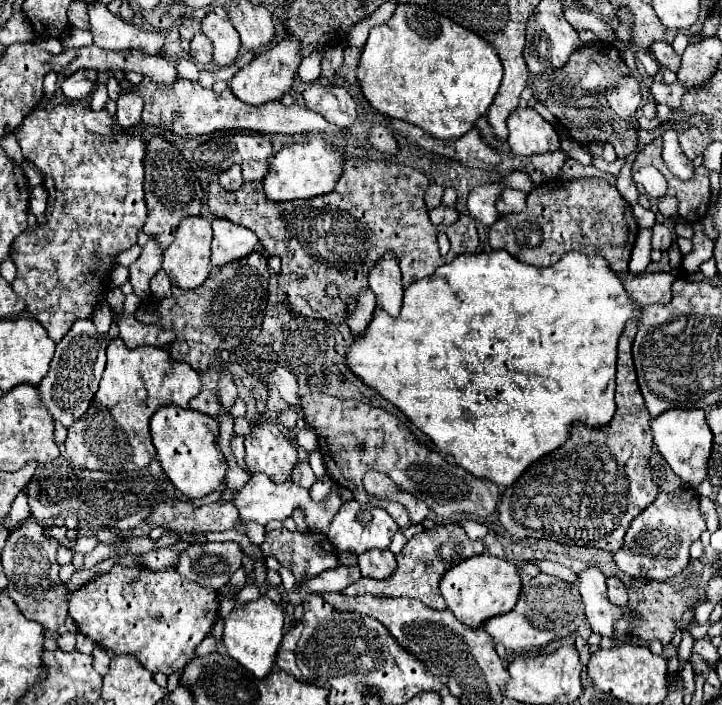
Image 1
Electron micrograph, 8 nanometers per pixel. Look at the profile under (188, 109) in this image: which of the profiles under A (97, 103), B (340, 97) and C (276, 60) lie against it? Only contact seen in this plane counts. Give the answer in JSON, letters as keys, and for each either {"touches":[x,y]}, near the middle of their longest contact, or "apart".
{"A":"apart","B":{"touches":[325,118]},"C":{"touches":[248,103]}}

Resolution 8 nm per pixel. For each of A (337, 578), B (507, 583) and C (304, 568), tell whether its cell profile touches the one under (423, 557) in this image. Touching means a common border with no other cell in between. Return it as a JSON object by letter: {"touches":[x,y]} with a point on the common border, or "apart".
{"A":{"touches":[351,584]},"B":{"touches":[449,569]},"C":"apart"}

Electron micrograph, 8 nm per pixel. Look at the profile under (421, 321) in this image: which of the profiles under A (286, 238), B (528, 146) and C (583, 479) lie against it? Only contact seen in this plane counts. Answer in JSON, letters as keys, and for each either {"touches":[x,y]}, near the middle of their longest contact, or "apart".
{"A":{"touches":[439,266]},"B":"apart","C":{"touches":[583,422]}}

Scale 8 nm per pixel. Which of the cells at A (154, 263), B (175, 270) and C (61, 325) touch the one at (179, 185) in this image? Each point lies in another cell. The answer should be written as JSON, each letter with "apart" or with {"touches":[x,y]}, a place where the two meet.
{"A":{"touches":[158,241]},"B":{"touches":[177,226]},"C":{"touches":[143,186]}}

